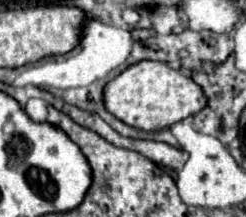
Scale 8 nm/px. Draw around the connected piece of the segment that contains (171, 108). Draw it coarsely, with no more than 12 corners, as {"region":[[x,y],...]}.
{"region":[[143,60],[105,86],[115,118],[145,132],[207,104],[165,62]]}

